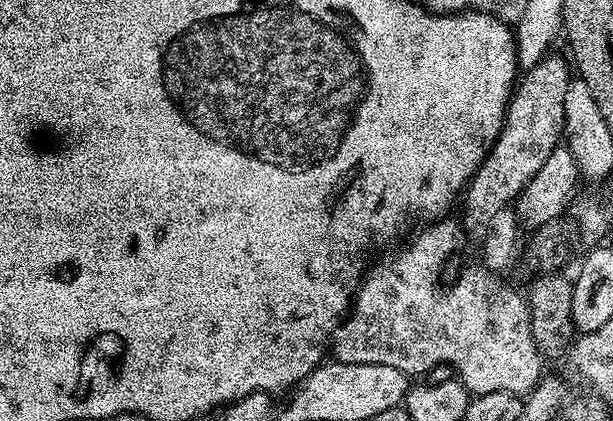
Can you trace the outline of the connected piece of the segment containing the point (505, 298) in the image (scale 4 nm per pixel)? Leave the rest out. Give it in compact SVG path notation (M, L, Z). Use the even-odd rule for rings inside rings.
M432 221L405 245L401 251L396 251L393 255L385 257L381 263L376 263L372 267L372 272L364 279L364 284L357 286L354 291L354 298L350 304L350 310L347 312L346 318L332 332L330 340L330 351L334 356L335 362L338 363L377 363L378 365L394 365L394 369L402 369L402 373L406 373L409 377L427 376L431 367L438 366L439 363L445 363L451 367L453 372L458 376L461 383L468 388L473 396L485 395L486 393L498 393L505 391L506 393L514 393L521 397L527 396L528 392L540 382L542 372L540 372L541 352L536 350L536 342L534 341L534 333L530 325L530 309L528 308L527 298L523 294L520 295L516 291L511 291L508 287L503 287L499 283L497 276L489 271L483 265L477 267L468 267L460 276L457 277L456 283L452 283L446 288L440 284L440 270L444 267L444 262L451 257L456 251L456 246L460 243L460 235L462 236L462 227L459 222L446 223L447 221Z

